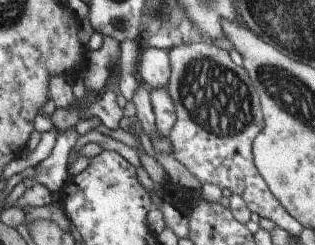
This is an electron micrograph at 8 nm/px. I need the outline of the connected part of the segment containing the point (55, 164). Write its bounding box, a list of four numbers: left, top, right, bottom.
[34,125,78,193]

